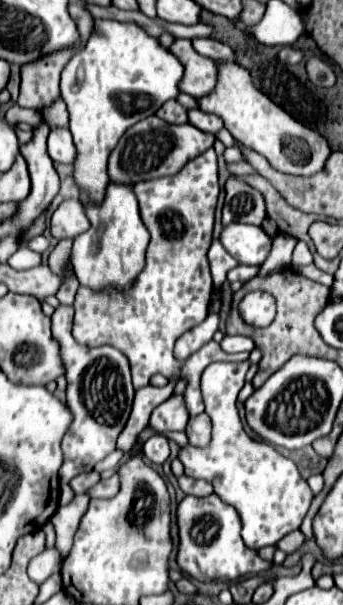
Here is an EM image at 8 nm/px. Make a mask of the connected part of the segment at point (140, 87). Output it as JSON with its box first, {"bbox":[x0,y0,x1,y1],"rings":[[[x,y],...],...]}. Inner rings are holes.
{"bbox":[60,20,184,202],"rings":[[[96,20],[96,32],[92,32],[86,46],[80,52],[76,52],[72,60],[66,64],[62,72],[62,80],[60,80],[60,92],[64,96],[64,102],[70,114],[70,132],[78,148],[74,178],[82,194],[88,194],[92,202],[98,202],[100,198],[104,198],[104,190],[110,182],[108,172],[106,172],[108,156],[118,144],[120,136],[136,122],[156,114],[164,102],[176,98],[180,94],[182,76],[184,76],[184,66],[170,50],[162,48],[158,38],[148,36],[136,24],[122,24],[116,20]]]}

